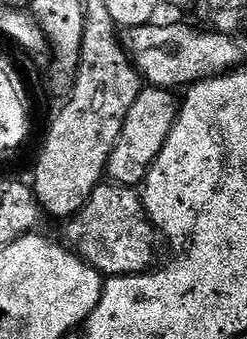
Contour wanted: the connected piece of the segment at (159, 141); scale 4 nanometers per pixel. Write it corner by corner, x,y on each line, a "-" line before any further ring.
146,87
136,99
136,103
132,103
132,111
128,111
128,119
124,123
120,139
106,164
109,180
113,184
138,187
145,182
152,163
160,155
178,118
180,101
174,96
175,94
168,89

